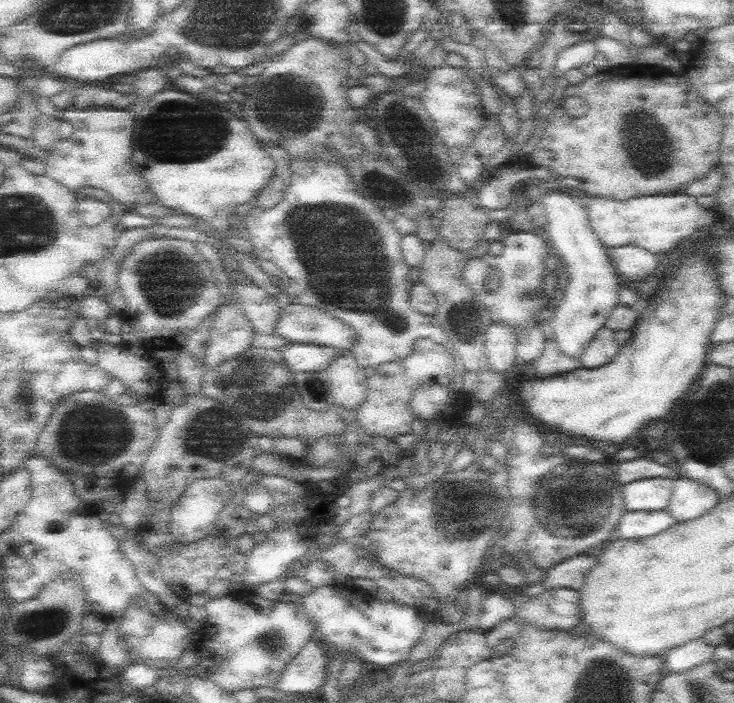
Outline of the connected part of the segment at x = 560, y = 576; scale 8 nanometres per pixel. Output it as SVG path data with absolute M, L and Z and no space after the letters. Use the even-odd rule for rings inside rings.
M597 552L579 554L550 567L546 571L546 577L541 580L544 590L556 588L572 588L578 590L584 585L584 579L588 577L588 571L597 561Z

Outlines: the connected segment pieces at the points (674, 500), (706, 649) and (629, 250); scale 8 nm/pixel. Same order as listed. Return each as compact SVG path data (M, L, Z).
M679 477L674 481L666 510L678 523L694 521L702 514L711 512L718 501L718 492L712 486L692 478Z
M698 638L682 646L676 646L666 654L666 671L686 672L712 659L716 646L709 644L704 638Z
M635 245L609 249L608 252L618 275L625 276L628 284L644 280L658 267L658 256Z

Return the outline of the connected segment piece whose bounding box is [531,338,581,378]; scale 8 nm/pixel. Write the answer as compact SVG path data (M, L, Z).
M548 338L542 355L531 362L532 369L536 370L536 376L540 378L572 372L574 368L581 367L579 359L572 359L572 356L564 356L553 338Z

